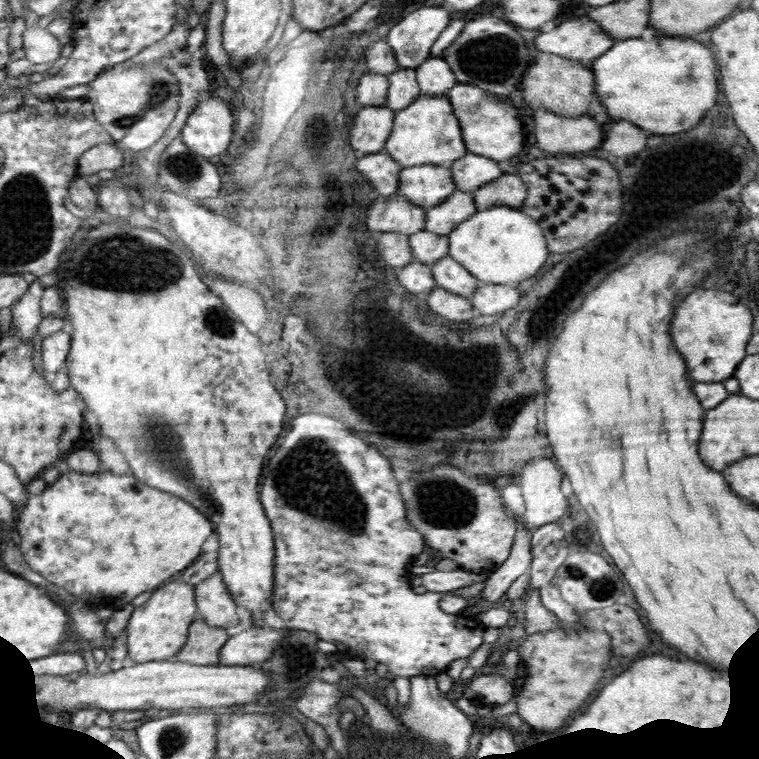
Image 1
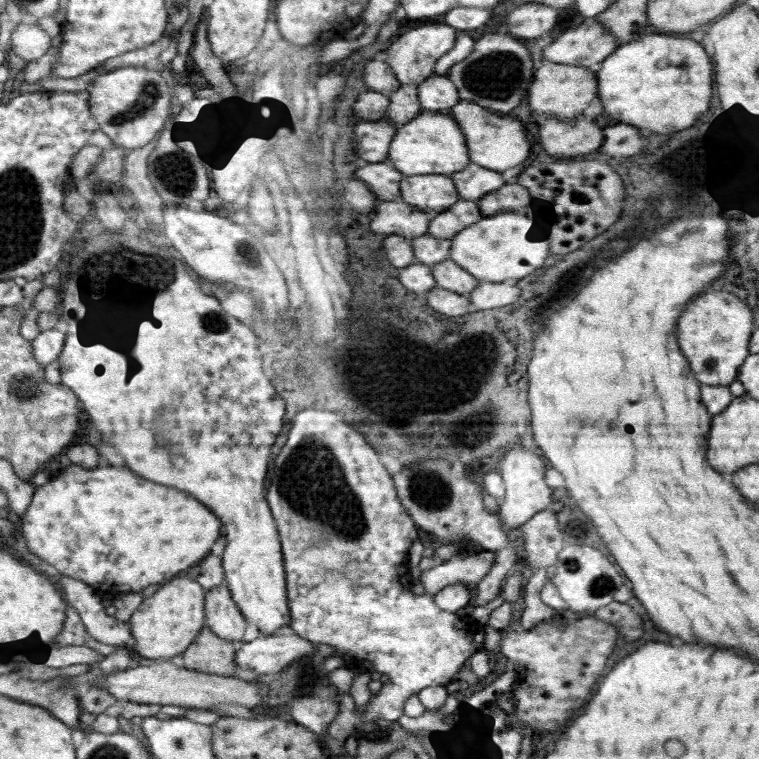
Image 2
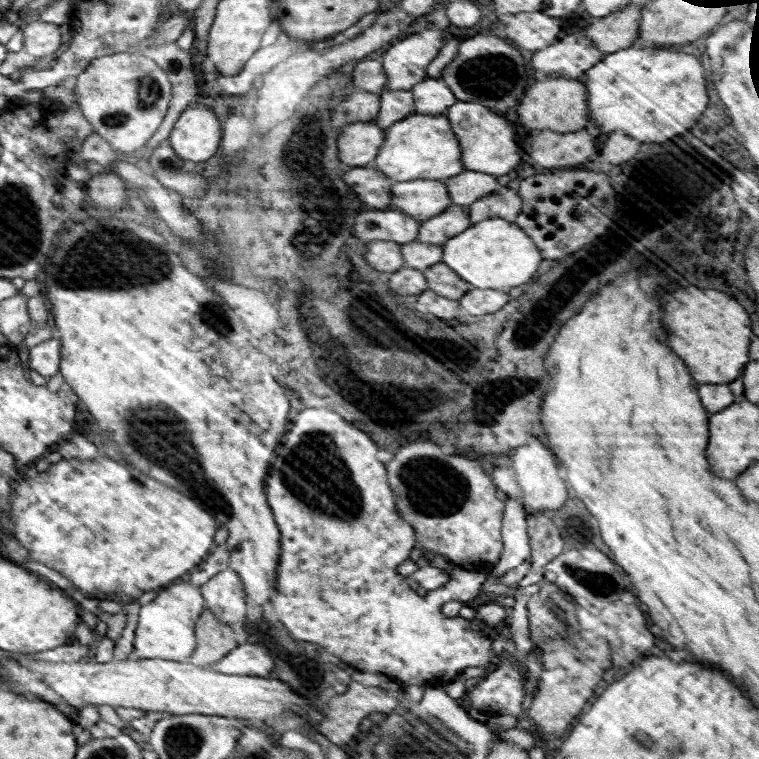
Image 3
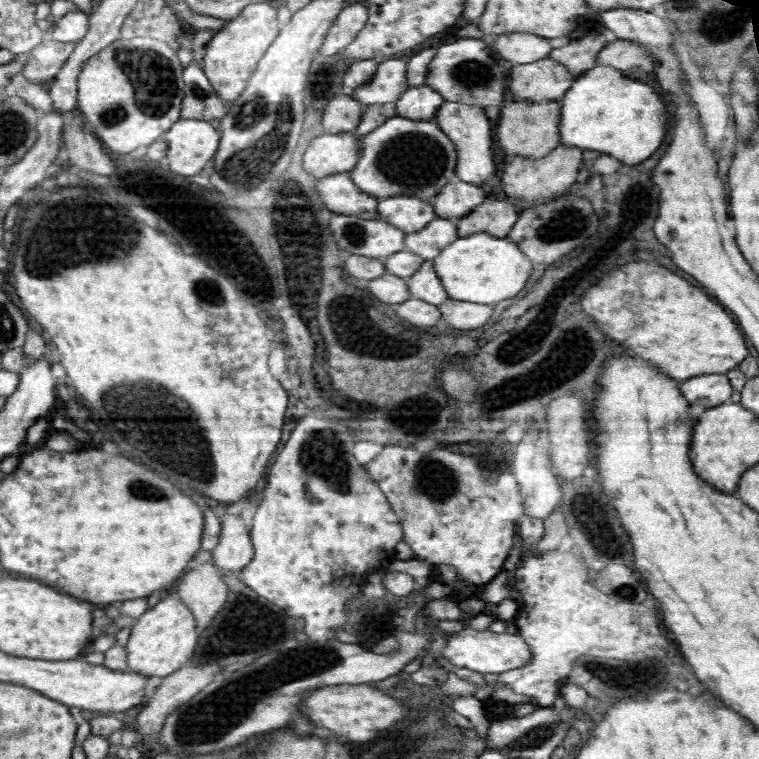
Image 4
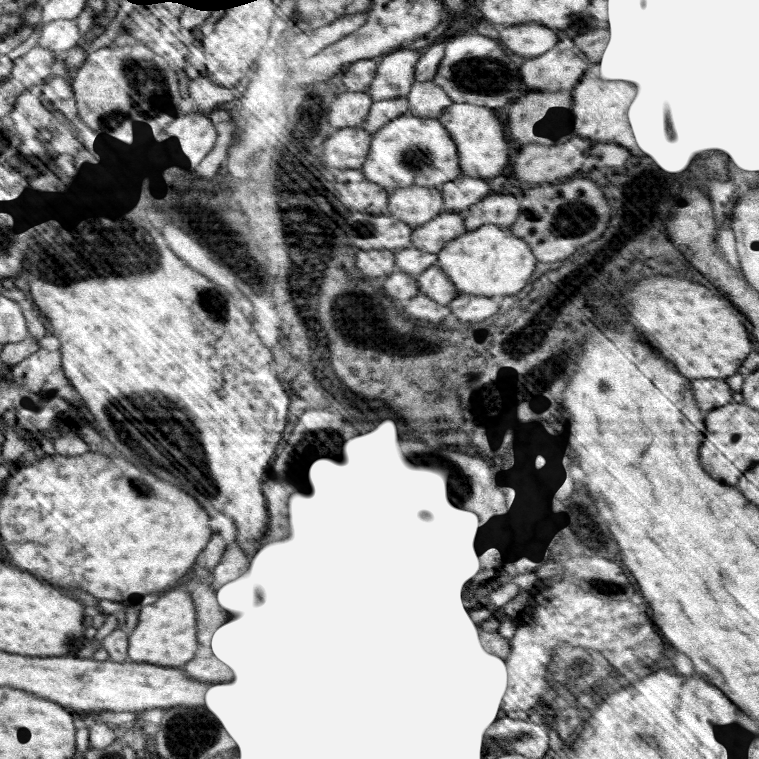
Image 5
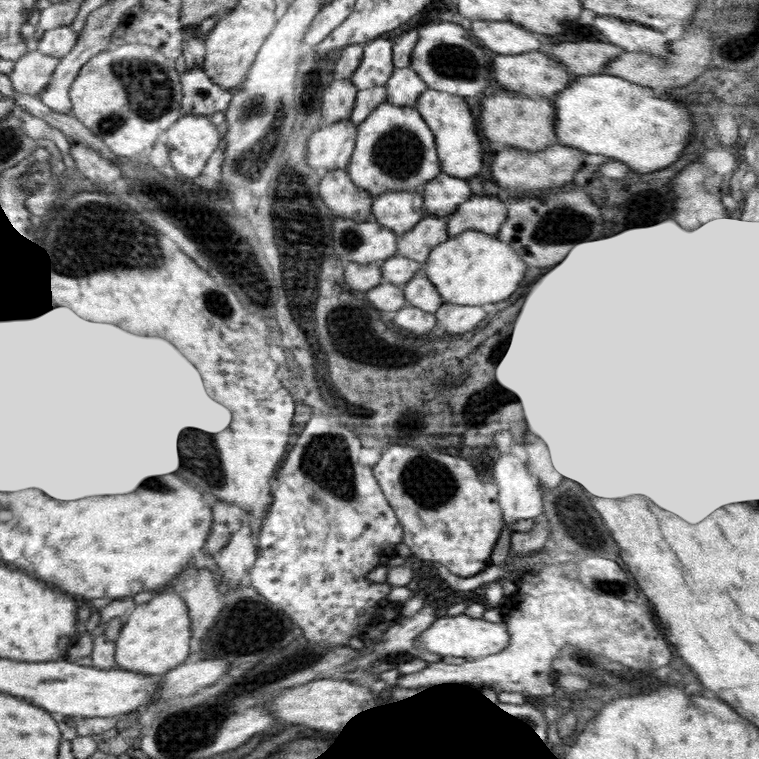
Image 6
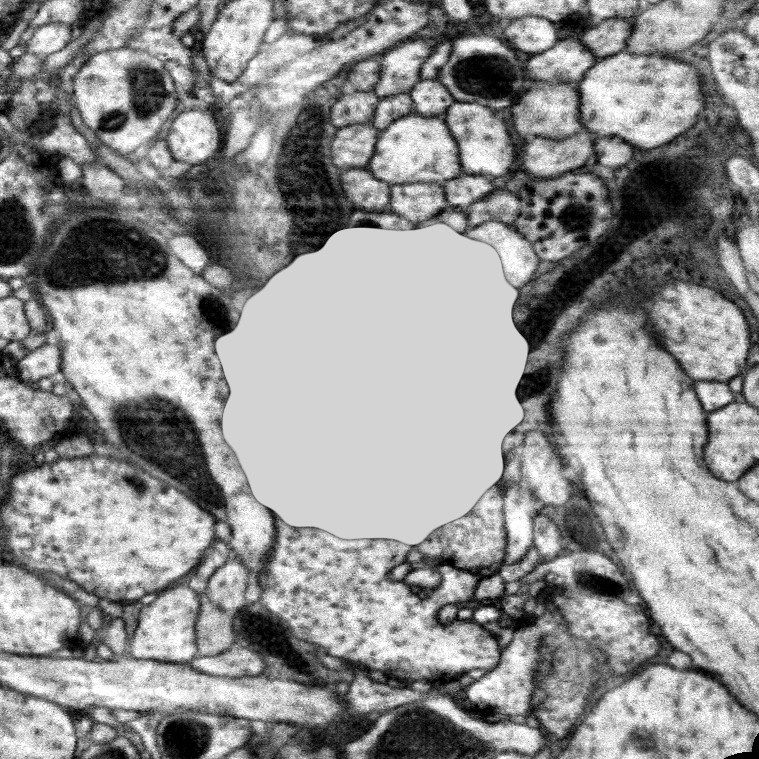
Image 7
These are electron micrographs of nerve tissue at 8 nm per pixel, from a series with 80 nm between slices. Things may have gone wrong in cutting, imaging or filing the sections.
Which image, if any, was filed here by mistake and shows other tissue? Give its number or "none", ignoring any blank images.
none

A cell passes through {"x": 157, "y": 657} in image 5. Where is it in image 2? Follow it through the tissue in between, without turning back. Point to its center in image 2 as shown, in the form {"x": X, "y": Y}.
{"x": 170, "y": 620}

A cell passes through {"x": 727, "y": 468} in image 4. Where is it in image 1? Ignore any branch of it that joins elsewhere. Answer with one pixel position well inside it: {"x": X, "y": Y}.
{"x": 740, "y": 427}

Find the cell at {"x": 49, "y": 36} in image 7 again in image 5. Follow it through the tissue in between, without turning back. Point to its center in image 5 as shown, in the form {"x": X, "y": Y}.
{"x": 60, "y": 35}

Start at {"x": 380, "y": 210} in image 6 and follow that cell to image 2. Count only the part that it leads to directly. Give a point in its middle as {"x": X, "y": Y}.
{"x": 431, "y": 194}

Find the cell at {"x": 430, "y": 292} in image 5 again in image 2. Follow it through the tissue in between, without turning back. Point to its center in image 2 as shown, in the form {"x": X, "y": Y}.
{"x": 449, "y": 276}

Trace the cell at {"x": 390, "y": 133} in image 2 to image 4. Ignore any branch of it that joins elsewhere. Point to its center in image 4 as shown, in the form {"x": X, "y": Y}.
{"x": 332, "y": 155}

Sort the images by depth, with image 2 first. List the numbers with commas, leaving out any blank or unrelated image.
2, 1, 3, 7, 5, 6, 4

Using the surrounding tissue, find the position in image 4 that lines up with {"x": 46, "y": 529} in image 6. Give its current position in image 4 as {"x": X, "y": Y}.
{"x": 52, "y": 539}

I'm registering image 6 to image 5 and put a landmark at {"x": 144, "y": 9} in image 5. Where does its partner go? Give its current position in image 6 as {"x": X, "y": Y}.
{"x": 139, "y": 13}

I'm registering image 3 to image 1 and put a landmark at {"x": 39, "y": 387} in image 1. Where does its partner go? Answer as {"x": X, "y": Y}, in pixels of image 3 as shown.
{"x": 32, "y": 385}

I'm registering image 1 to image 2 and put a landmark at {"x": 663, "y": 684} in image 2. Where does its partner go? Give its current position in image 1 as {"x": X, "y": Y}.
{"x": 665, "y": 691}

